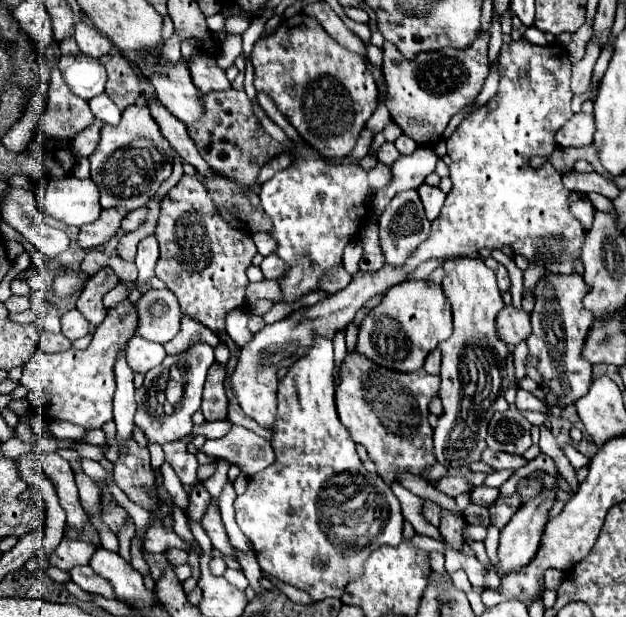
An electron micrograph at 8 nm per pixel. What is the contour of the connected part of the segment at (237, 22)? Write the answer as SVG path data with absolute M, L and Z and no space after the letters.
M231 16L231 18L227 18L225 28L233 34L243 34L249 28L249 24L251 24L251 20L247 16Z

